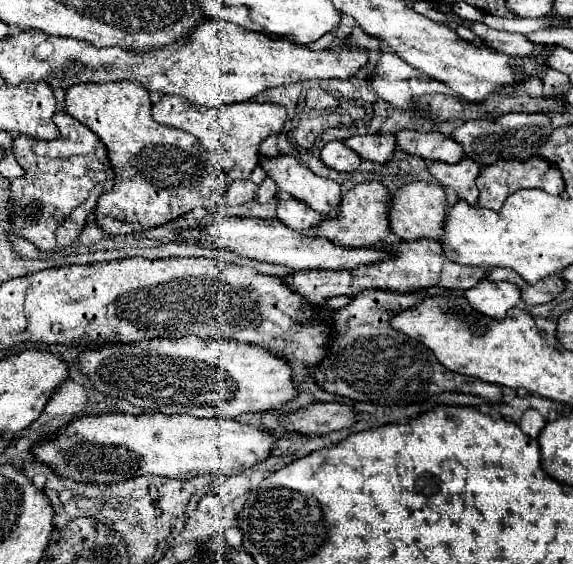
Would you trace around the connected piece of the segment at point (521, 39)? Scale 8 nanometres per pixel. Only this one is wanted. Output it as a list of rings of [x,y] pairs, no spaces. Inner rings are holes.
[[[473,21],[470,29],[481,38],[487,40],[487,46],[493,50],[501,50],[503,54],[511,54],[511,56],[529,56],[533,54],[539,46],[531,44],[523,34],[513,34],[513,32],[499,32],[493,30],[481,22]]]

